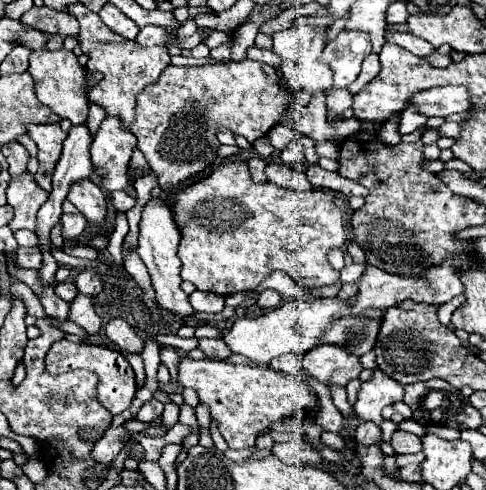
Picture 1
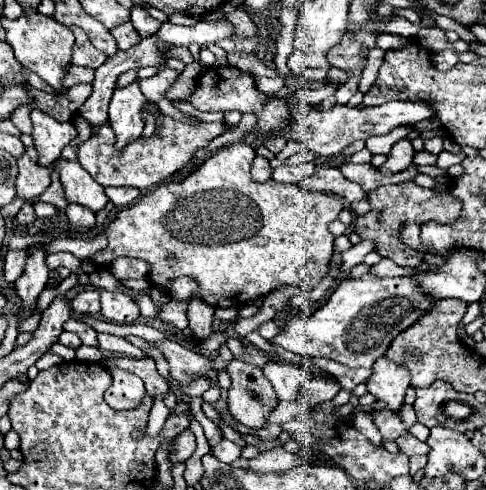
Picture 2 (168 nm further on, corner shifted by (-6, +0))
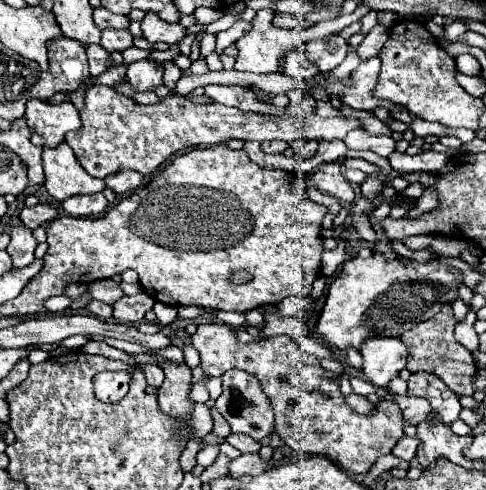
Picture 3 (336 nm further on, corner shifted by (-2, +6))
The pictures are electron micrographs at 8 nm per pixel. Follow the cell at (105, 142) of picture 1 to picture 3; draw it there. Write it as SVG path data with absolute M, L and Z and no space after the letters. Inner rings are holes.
M155 60L133 62L127 68L127 78L129 84L139 92L153 90L163 84L163 62L155 62Z

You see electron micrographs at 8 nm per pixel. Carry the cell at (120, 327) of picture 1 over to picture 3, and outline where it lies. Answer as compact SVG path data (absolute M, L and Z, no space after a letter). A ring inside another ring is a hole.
M141 364L139 370L147 376L147 384L159 386L163 382L163 370L159 366L155 366L155 364Z

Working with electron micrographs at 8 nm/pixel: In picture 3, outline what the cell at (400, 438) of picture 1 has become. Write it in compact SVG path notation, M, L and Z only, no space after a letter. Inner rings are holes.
M403 436L399 440L399 444L395 444L395 448L391 450L393 456L401 458L401 460L411 460L417 452L417 446L419 446L419 440L417 438L409 438L409 436Z

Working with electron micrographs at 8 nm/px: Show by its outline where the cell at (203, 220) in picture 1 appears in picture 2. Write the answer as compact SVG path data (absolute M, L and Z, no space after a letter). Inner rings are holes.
M231 144L219 152L215 152L211 158L207 158L195 172L191 172L185 180L181 182L169 182L169 184L161 184L157 188L153 188L151 192L147 192L137 204L133 204L131 208L125 208L117 214L117 218L105 228L105 234L107 234L107 248L97 252L95 256L91 256L89 260L93 264L97 264L97 268L107 268L109 262L117 256L131 256L131 258L141 258L141 260L147 260L151 264L151 270L149 270L149 280L155 282L159 288L167 288L169 286L169 280L177 278L177 276L193 276L197 282L199 282L199 290L195 292L197 298L201 298L203 302L215 306L215 308L229 308L229 306L243 306L245 302L249 300L255 300L255 298L261 298L265 294L269 294L271 290L283 286L283 284L297 284L301 290L311 290L315 288L325 276L327 272L331 270L331 256L333 256L333 234L329 232L329 224L333 220L337 220L339 212L343 210L343 200L339 196L331 196L331 194L321 194L321 192L307 192L303 190L299 184L279 184L279 182L273 182L273 180L267 180L265 184L257 184L253 182L249 170L251 170L251 162L253 162L253 148L247 146L247 144ZM167 254L173 254L173 260L167 260L165 256Z

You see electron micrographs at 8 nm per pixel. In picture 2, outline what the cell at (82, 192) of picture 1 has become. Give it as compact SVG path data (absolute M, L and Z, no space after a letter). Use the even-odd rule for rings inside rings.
M57 160L53 164L55 170L61 174L61 182L65 188L65 196L73 204L81 204L89 208L91 212L99 212L105 208L109 202L105 188L101 184L95 184L91 176L87 176L85 168L79 162L67 162L67 160Z

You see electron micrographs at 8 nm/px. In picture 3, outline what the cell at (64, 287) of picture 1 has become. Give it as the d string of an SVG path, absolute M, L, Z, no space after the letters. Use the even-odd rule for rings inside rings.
M89 302L87 304L87 312L91 312L93 316L97 316L97 318L105 318L105 320L109 320L111 316L113 316L113 306L109 306L109 304L103 304L103 302Z

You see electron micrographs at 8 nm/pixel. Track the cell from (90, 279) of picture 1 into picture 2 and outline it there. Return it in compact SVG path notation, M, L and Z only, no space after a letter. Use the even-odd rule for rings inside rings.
M101 290L101 314L113 322L133 322L139 316L139 308L125 294Z

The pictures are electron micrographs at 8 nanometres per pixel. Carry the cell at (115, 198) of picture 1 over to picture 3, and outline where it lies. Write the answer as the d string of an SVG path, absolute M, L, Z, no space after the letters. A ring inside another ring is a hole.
M121 170L119 174L111 174L107 176L107 186L115 192L115 194L129 194L133 192L135 188L141 186L143 182L143 176L135 170Z

